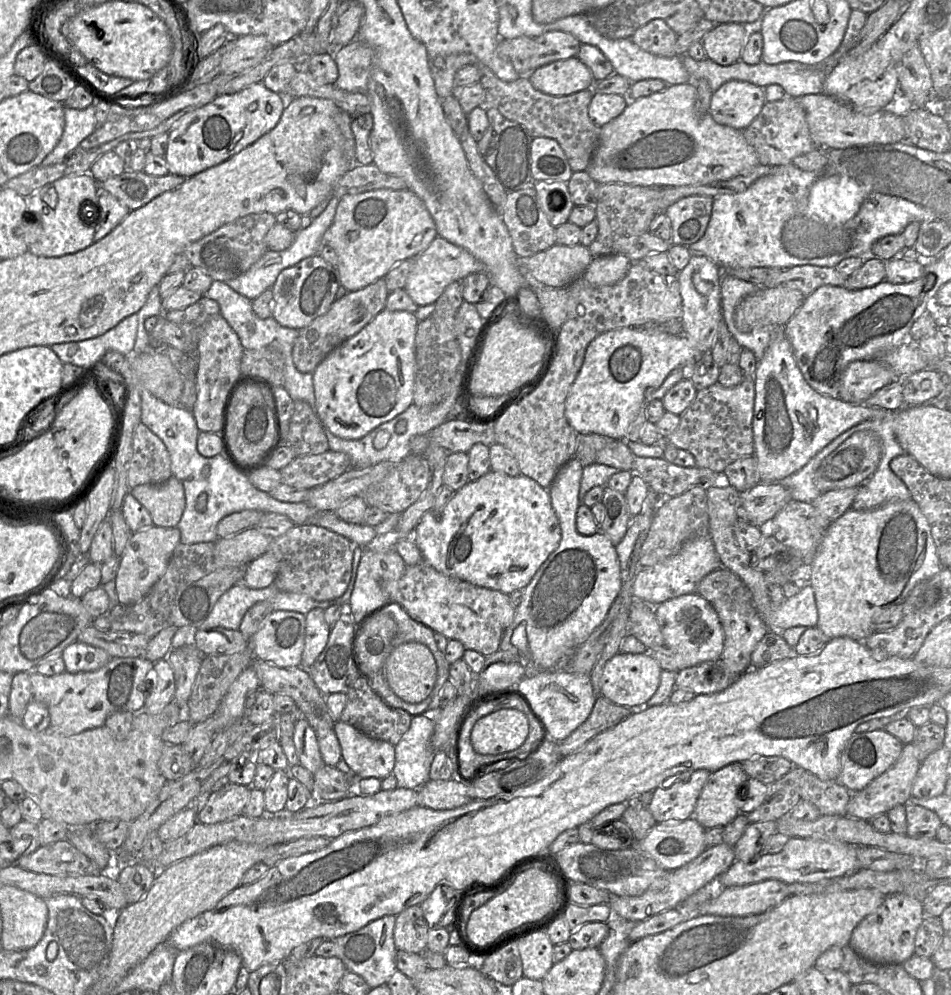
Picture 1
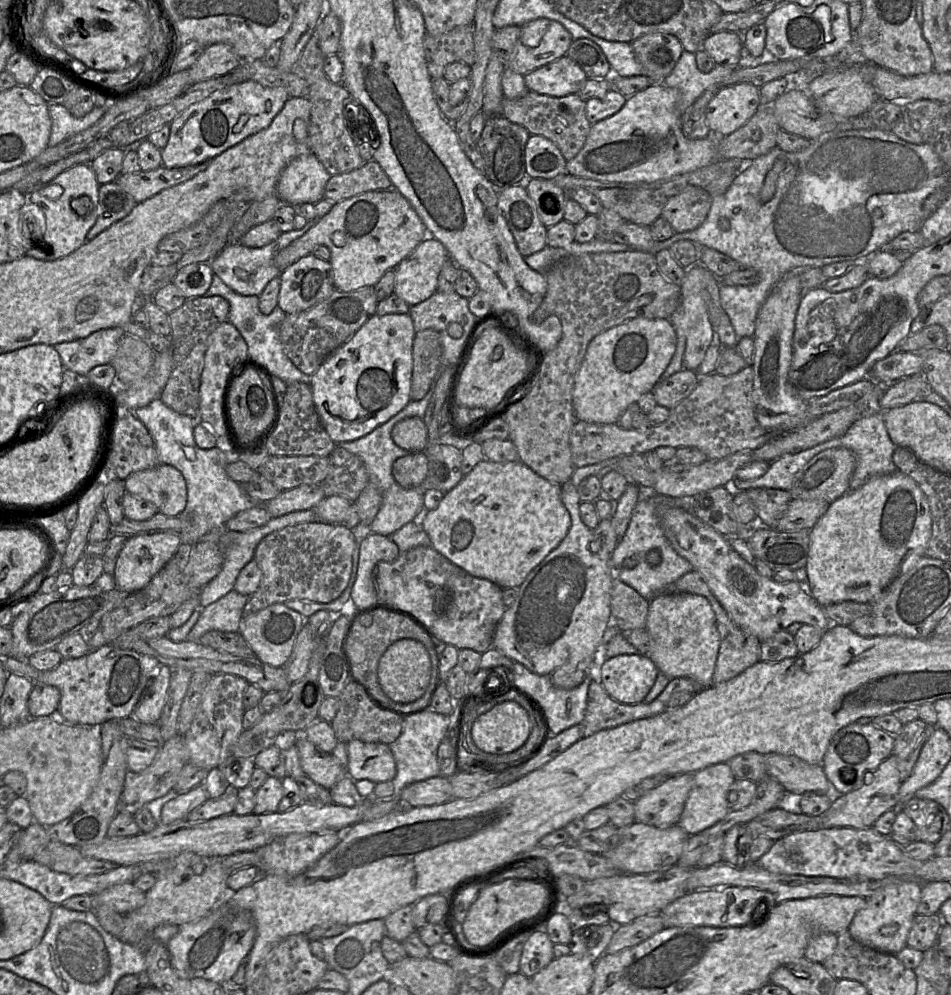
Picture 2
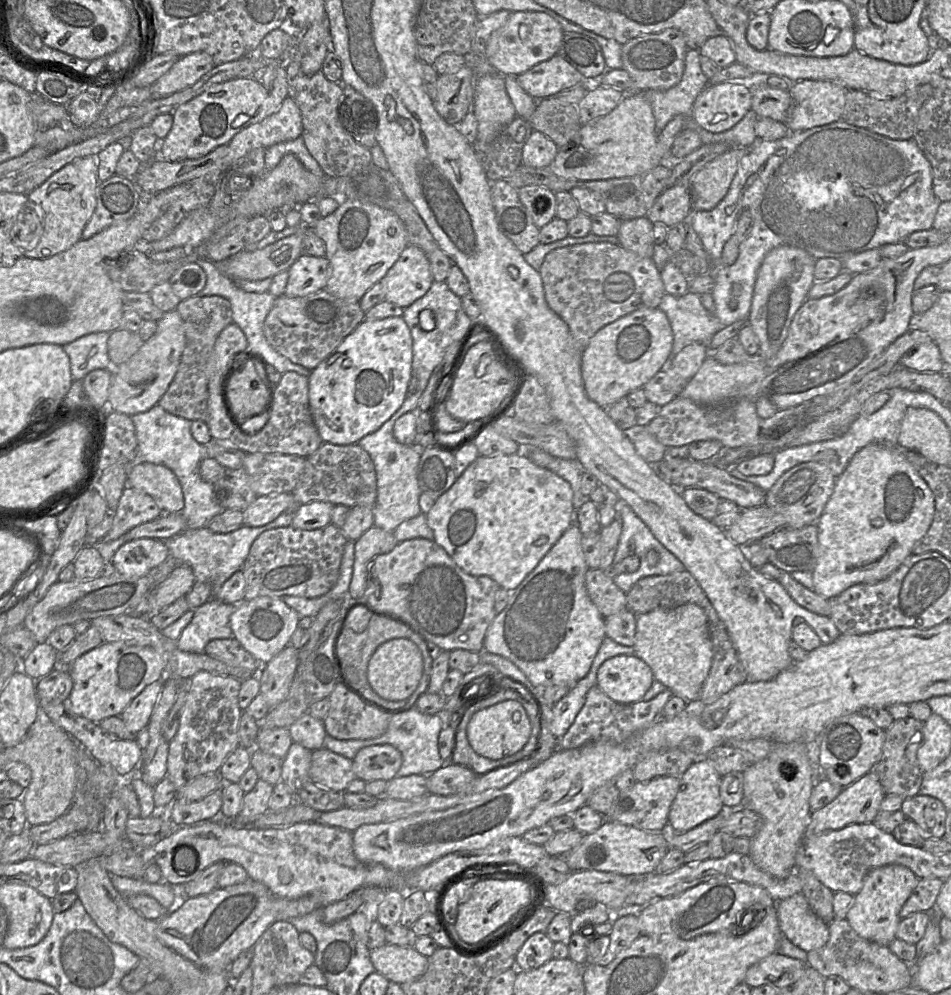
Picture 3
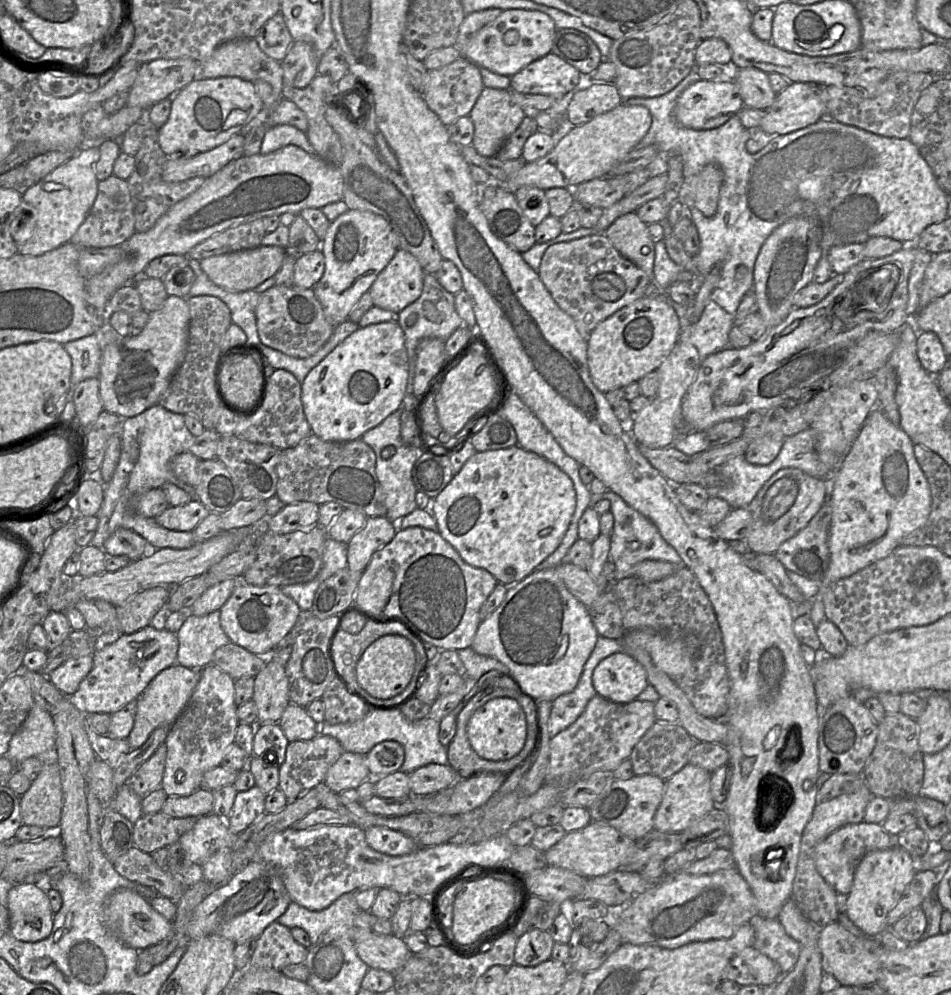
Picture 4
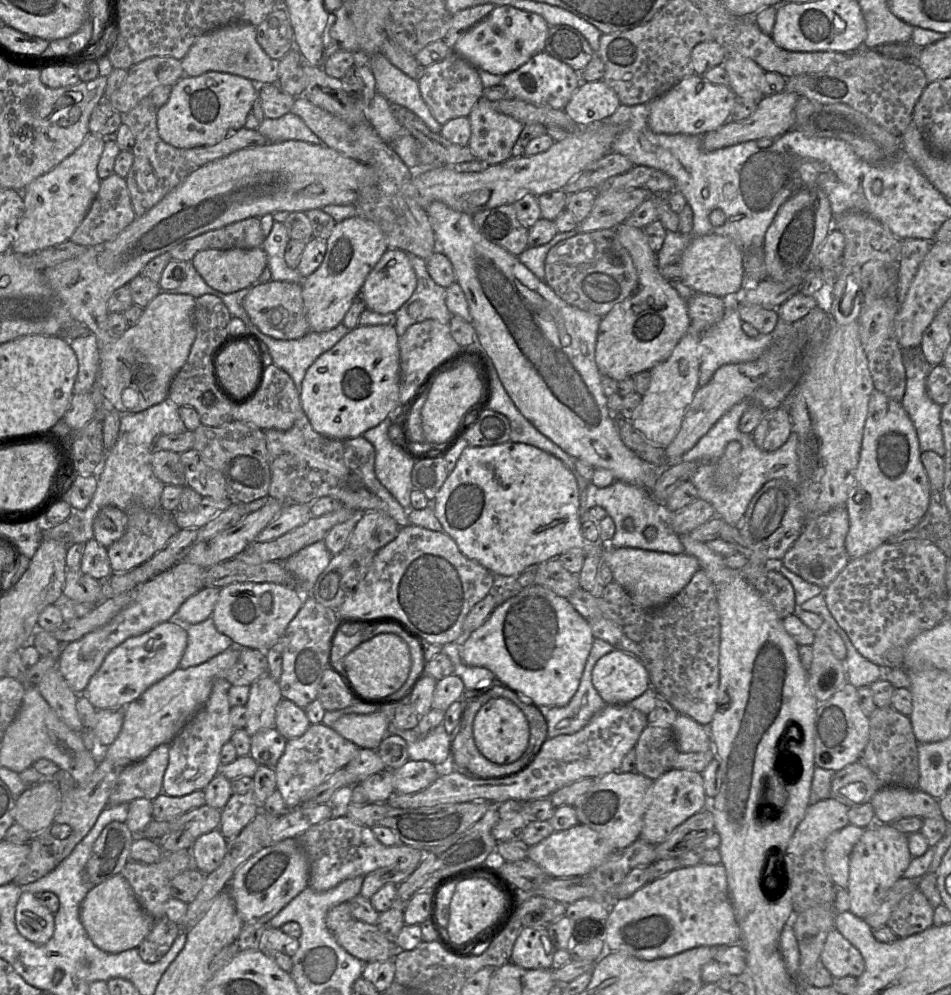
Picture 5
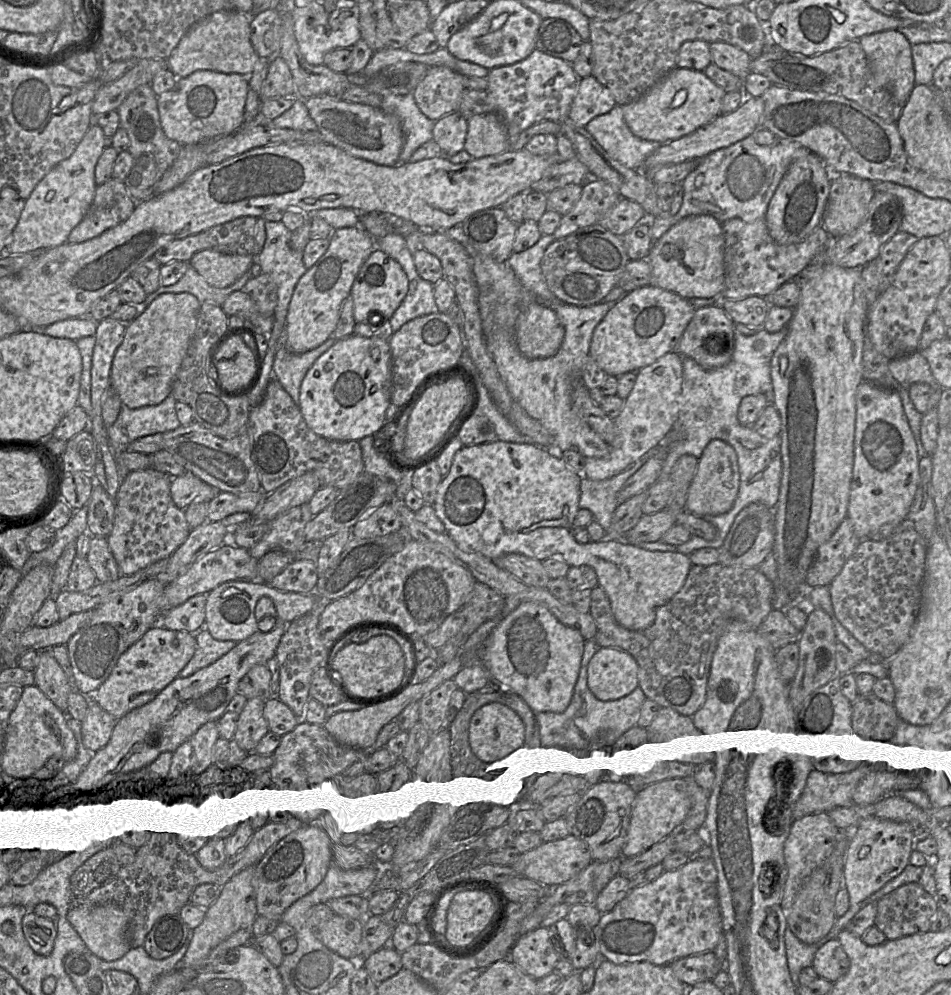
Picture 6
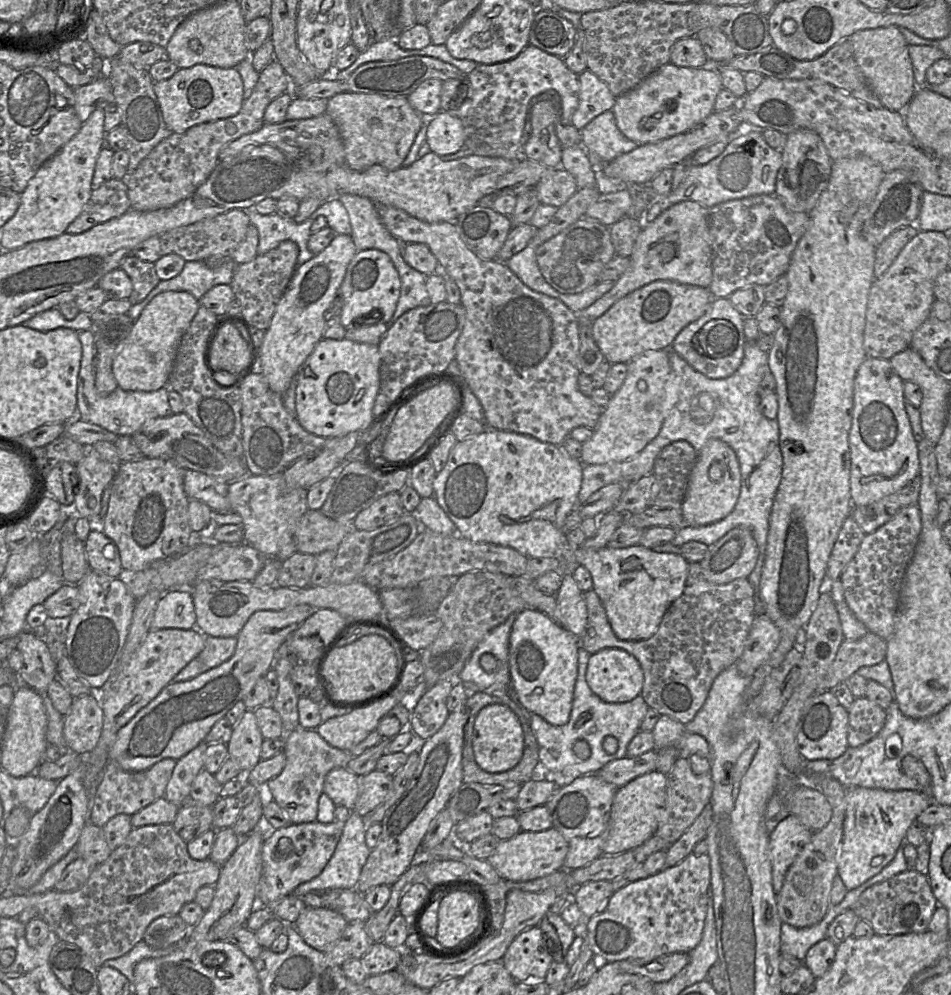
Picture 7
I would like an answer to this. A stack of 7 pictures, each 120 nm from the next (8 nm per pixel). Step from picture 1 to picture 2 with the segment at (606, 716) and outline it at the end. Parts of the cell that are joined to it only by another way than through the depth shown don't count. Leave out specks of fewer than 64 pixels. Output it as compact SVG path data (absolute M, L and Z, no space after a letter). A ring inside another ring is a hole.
M582 722L562 731L558 735L552 735L551 738L544 743L537 755L533 756L522 765L511 768L511 773L515 776L515 781L540 769L583 737Z

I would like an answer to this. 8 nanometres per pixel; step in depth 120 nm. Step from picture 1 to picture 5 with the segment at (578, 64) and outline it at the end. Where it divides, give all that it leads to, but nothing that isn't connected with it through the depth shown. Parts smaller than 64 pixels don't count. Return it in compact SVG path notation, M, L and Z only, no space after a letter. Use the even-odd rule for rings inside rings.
M542 51L518 69L504 75L501 84L514 99L563 110L578 89L578 75L569 65L552 57L546 51Z

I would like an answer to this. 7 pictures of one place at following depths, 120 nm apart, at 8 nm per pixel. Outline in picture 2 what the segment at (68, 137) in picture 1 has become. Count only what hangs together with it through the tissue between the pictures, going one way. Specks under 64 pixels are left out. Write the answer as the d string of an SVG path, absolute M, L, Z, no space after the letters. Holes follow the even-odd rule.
M48 103L51 118L49 146L54 146L68 137L92 126L104 113L107 107L96 107L83 117L73 116L63 104Z

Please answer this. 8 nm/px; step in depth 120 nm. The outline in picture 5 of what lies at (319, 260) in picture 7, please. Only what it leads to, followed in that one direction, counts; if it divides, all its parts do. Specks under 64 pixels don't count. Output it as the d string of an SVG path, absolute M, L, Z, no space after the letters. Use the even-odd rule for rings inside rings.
M358 216L336 223L326 243L321 265L302 280L302 298L312 332L328 331L342 323L366 277L389 249L380 228Z

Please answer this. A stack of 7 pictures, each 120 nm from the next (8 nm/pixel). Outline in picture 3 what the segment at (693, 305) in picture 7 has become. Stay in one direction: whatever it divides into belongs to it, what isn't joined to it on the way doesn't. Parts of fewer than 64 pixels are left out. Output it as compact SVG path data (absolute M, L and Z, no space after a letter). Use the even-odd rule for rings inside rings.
M647 217L621 221L616 237L624 249L640 257L653 257L653 223ZM642 308L604 326L582 352L581 375L587 397L606 409L617 400L642 388L669 358L673 331L660 309Z

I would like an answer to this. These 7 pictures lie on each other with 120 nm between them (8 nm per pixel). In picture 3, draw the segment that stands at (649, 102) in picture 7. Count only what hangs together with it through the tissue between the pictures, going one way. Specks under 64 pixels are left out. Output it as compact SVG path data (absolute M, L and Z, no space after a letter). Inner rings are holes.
M728 81L704 88L694 101L691 118L703 129L721 133L733 128L752 108L752 86Z

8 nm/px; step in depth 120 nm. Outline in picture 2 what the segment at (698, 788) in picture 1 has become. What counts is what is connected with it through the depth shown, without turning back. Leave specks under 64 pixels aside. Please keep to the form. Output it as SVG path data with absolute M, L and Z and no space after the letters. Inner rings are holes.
M682 773L665 778L659 786L646 792L634 802L635 822L655 827L678 825L692 785L693 774Z

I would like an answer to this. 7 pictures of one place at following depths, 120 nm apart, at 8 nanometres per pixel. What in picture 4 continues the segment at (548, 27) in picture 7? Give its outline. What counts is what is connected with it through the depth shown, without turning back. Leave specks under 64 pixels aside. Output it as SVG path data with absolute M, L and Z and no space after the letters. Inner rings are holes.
M574 28L557 29L551 52L580 73L592 74L603 61L594 41Z

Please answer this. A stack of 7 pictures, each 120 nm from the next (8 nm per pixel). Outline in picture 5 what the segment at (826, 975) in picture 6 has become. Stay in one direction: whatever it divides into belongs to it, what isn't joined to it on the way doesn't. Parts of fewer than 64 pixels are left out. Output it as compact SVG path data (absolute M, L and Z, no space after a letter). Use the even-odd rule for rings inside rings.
M836 928L829 931L820 954L820 963L834 978L858 978L865 970L864 959Z

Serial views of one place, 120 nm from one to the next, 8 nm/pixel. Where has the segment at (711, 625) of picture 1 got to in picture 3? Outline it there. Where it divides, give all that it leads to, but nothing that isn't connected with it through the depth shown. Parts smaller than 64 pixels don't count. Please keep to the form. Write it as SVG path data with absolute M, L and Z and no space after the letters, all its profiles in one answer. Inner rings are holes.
M689 603L638 615L633 648L635 655L651 668L654 679L674 695L686 702L699 699L713 659L707 616L701 607Z

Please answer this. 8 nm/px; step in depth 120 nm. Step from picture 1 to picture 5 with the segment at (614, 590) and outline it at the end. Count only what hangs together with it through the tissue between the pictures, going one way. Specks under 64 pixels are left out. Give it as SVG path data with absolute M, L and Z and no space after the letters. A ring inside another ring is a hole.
M532 584L496 606L486 621L461 640L461 658L468 666L489 669L504 686L510 686L530 697L539 707L563 707L578 690L593 641L592 629L565 598L553 591Z

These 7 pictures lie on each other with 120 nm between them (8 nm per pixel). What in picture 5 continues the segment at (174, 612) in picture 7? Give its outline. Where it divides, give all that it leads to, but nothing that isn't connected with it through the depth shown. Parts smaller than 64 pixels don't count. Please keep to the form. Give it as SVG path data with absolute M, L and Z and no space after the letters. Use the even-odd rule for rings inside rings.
M205 587L186 599L174 617L187 623L196 624L211 616L218 600L220 588Z

